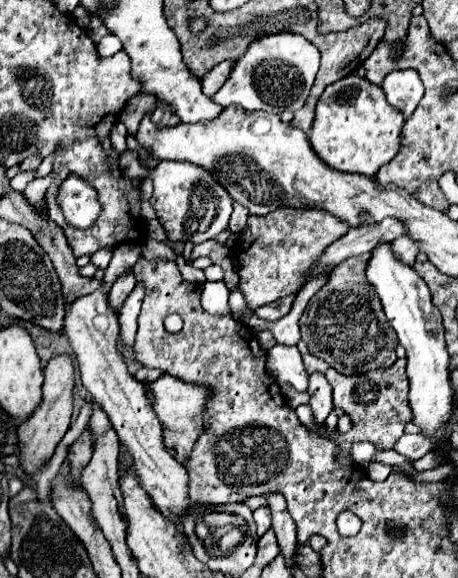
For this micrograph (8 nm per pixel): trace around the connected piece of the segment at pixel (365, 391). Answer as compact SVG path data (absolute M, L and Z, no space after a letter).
M299 342L297 348L303 354L305 370L309 374L313 374L317 370L317 372L323 372L327 376L327 380L331 380L333 406L341 408L353 422L353 430L343 436L341 444L337 444L339 452L343 452L343 456L347 456L347 460L351 460L349 458L349 444L355 442L355 440L375 442L383 450L393 448L393 444L403 436L405 424L413 420L413 412L411 412L411 406L409 406L409 398L407 398L407 394L409 394L409 378L407 378L407 372L405 372L407 362L397 360L389 368L369 370L369 372L359 374L359 376L345 376L345 374L339 374L335 368L331 368L327 362L311 356L303 342Z

